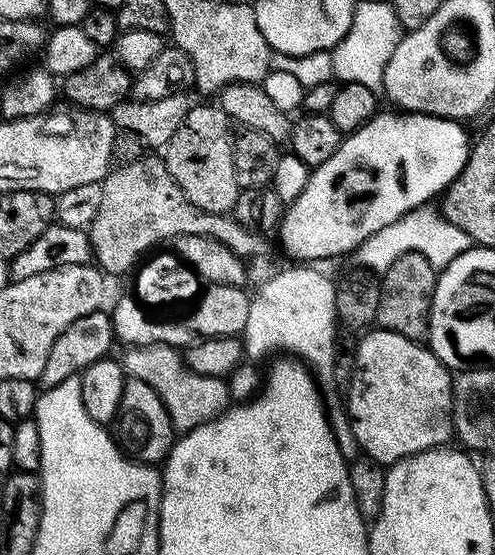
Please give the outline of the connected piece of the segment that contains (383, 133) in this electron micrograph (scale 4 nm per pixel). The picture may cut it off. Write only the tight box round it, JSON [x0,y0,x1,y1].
[279,111,471,262]

